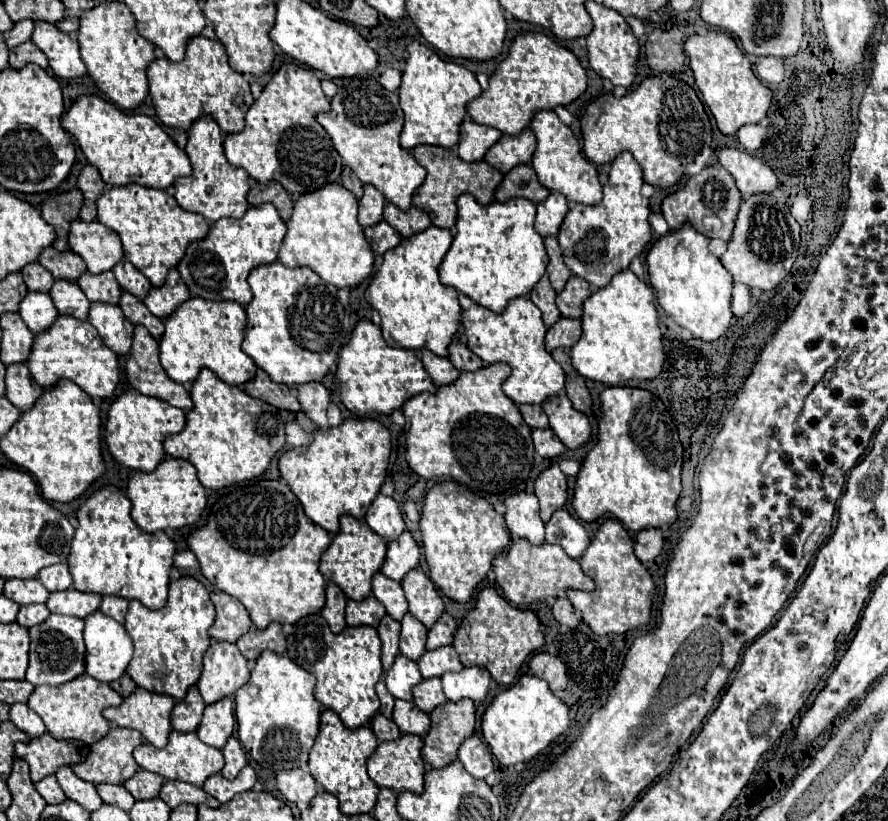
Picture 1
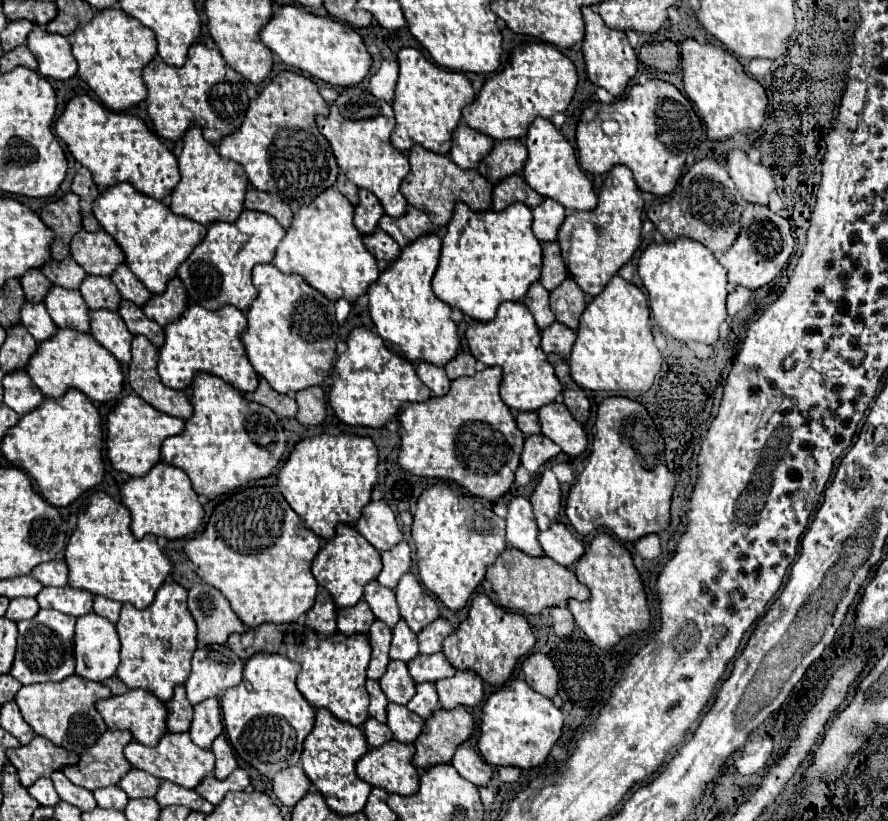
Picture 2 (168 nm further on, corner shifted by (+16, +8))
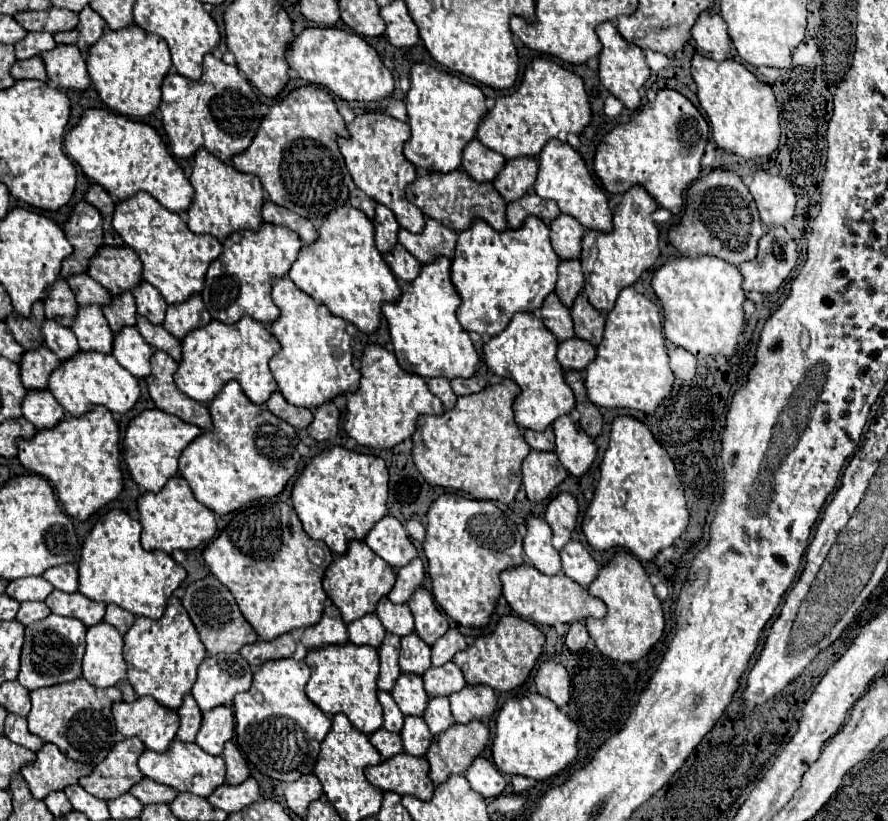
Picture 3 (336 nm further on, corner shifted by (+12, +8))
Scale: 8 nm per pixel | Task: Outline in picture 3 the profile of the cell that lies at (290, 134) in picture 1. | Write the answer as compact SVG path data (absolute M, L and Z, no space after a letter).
M314 85L294 89L286 99L270 107L270 113L262 119L260 129L252 141L252 145L232 159L234 169L242 173L252 173L260 177L268 197L286 209L292 209L296 215L306 217L312 223L320 223L332 209L348 203L348 185L352 181L344 157L338 151L338 137L350 137L342 115L336 109L334 99Z

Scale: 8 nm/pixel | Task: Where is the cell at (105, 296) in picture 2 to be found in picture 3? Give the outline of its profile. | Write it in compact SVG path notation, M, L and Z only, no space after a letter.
M122 293L120 297L112 297L112 303L102 307L104 317L108 319L114 333L120 333L124 327L136 325L136 301L132 299L132 293Z

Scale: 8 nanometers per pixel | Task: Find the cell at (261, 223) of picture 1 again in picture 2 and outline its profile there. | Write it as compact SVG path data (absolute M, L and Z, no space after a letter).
M244 209L234 223L214 221L208 225L206 237L192 249L190 257L180 265L178 279L184 283L190 301L200 303L206 309L220 309L222 305L234 305L248 309L256 297L250 273L258 263L270 263L274 251L284 237L284 229L268 213L256 213Z

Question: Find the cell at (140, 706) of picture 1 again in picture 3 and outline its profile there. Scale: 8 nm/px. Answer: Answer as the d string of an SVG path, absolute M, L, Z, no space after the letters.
M138 697L134 703L120 701L112 707L112 713L124 737L140 737L146 749L158 753L170 747L180 727L178 713L164 709L152 697Z

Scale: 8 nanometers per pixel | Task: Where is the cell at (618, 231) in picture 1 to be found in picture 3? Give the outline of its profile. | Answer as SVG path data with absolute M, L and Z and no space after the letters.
M634 185L630 191L622 195L622 203L616 207L614 213L614 231L612 233L598 233L588 231L582 241L582 271L586 277L584 295L588 297L590 305L602 313L610 313L620 289L632 287L640 275L654 267L660 255L658 247L658 225L652 219L656 211L656 201L640 187Z

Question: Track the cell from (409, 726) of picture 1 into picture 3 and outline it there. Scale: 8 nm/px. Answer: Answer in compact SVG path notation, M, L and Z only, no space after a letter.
M406 717L400 735L404 741L404 751L414 757L424 757L434 739L422 717Z

